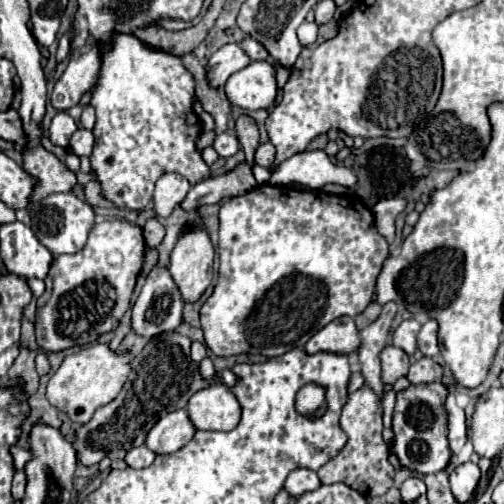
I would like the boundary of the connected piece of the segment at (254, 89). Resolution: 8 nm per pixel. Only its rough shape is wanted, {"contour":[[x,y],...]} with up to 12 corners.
{"contour":[[250,62],[224,94],[232,106],[260,110],[276,98],[276,70]]}

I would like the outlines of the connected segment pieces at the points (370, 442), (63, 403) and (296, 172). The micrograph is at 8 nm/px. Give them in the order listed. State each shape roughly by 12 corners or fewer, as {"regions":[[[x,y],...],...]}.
{"regions":[[[368,386],[348,396],[348,442],[318,470],[366,498],[396,472],[382,440],[382,406]],[[96,344],[66,356],[46,400],[86,424],[118,396],[130,356]],[[324,150],[300,152],[272,170],[270,184],[352,188],[356,176]]]}

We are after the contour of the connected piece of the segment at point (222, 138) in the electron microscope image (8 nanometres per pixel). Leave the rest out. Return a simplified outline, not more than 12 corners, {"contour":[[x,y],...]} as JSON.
{"contour":[[218,134],[214,150],[222,158],[238,152],[238,138],[234,134]]}

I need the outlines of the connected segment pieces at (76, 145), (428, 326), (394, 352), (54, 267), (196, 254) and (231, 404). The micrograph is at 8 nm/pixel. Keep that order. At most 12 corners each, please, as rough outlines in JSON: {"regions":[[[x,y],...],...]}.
{"regions":[[[86,128],[70,138],[70,152],[90,156],[94,136]],[[428,320],[418,332],[418,350],[438,358],[438,324]],[[396,346],[380,354],[382,382],[406,376],[410,358]],[[92,228],[54,256],[38,298],[44,352],[116,330],[144,262],[142,228]],[[206,228],[178,238],[170,274],[186,304],[212,282],[214,248]],[[224,384],[196,392],[196,430],[232,430],[240,404]]]}

